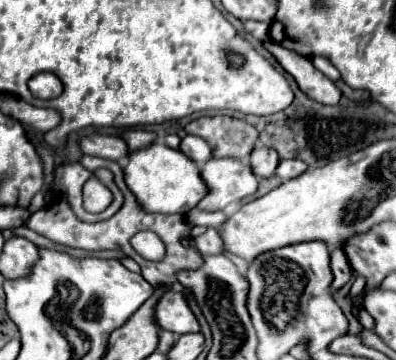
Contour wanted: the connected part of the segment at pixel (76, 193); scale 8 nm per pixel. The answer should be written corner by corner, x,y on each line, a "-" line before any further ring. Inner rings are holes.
67,163
67,165
59,165
55,169
55,185
53,189
65,197
65,201
69,201
73,213
77,213
77,217
81,221
87,223
97,223
97,221
105,221
109,217
113,217
113,213
117,213
123,205
123,195
117,189
117,185
113,183
113,173
111,171
95,171
95,177
105,183
105,187
113,193
113,203
107,207
107,211
103,213
87,213
81,205
81,187
87,181
87,169
81,163

